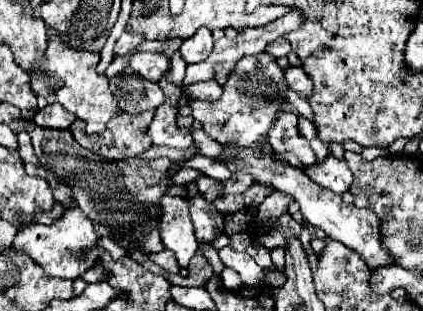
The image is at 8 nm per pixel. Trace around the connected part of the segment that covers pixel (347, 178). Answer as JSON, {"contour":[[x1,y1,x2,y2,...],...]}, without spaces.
{"contour":[[328,156,326,162,316,162,304,170,314,182,320,186,334,190,336,194,344,194,352,188,354,176,344,160,338,160,334,156]]}

